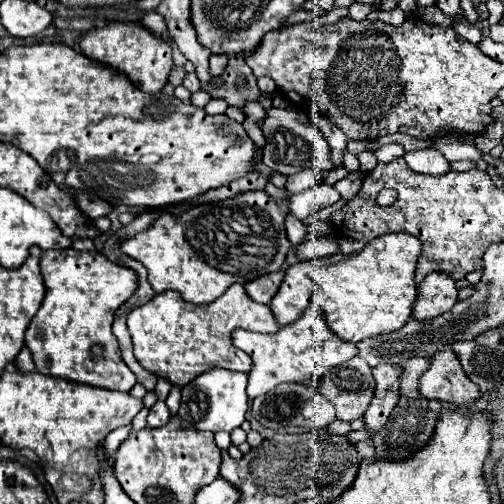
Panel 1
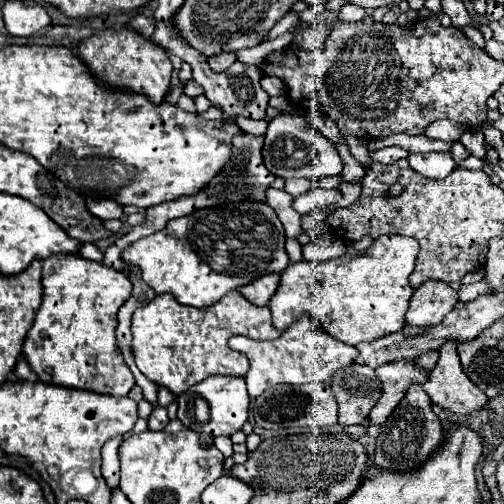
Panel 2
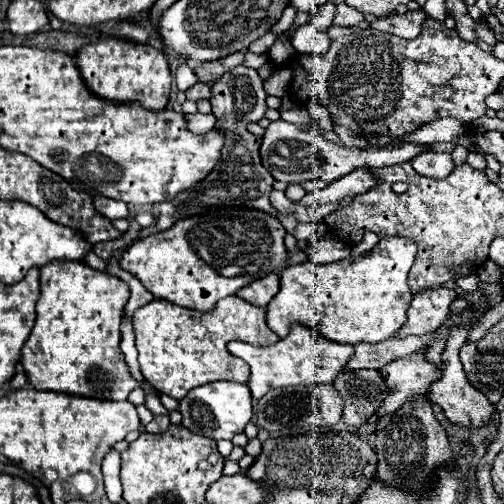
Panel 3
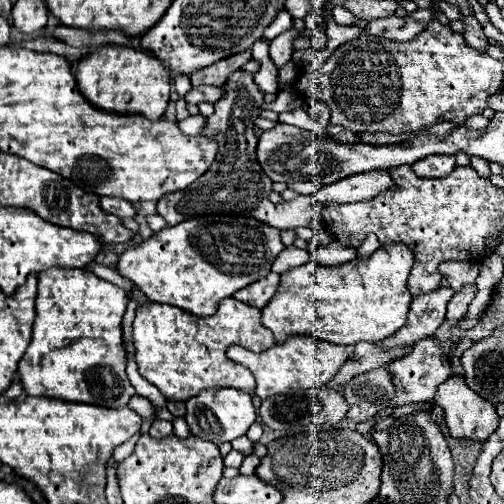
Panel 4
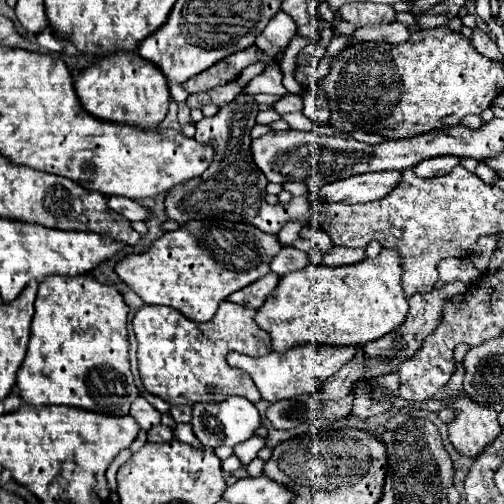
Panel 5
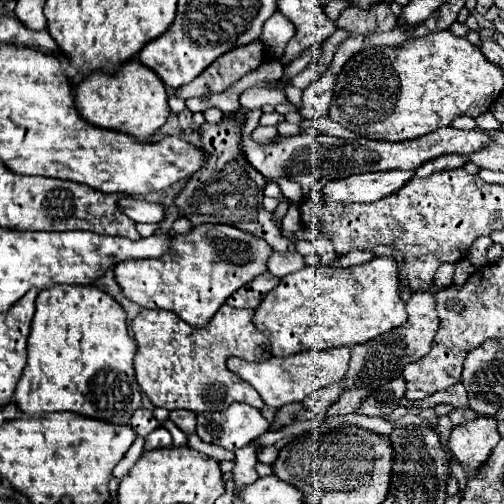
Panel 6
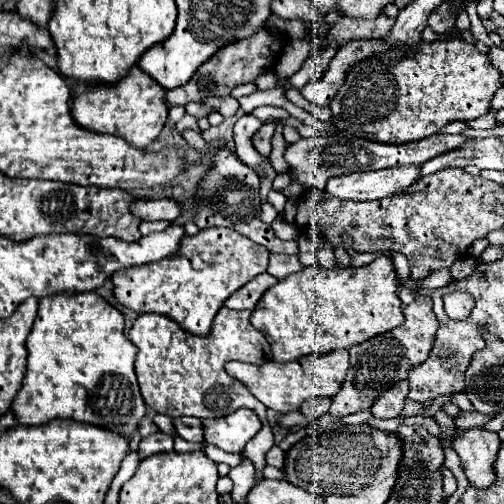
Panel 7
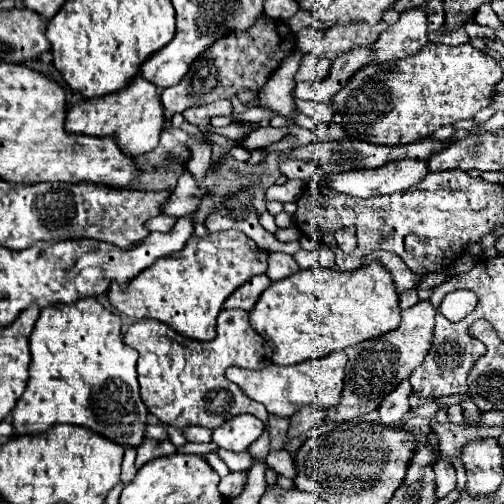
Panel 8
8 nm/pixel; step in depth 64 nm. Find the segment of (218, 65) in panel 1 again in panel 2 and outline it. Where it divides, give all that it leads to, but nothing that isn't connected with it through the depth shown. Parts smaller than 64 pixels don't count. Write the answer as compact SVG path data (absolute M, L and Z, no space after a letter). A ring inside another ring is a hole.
M220 54L220 56L212 56L212 58L208 58L208 64L210 64L212 72L224 72L234 60L236 60L234 54Z

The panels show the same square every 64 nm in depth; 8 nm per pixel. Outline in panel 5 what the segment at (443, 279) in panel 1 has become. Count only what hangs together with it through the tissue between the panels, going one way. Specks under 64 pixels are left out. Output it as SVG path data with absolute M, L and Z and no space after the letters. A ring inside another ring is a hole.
M450 282L450 284L444 284L440 288L434 288L432 292L426 292L426 294L420 294L420 296L412 296L408 302L410 302L410 312L406 316L406 322L396 328L392 334L380 338L380 340L374 340L374 342L368 342L364 344L364 350L368 352L368 356L372 356L372 368L368 368L368 372L362 376L362 378L376 378L376 376L382 376L382 374L388 374L388 372L396 372L400 360L406 360L408 356L414 356L418 350L420 350L420 344L424 342L424 338L428 334L432 334L436 330L436 326L442 322L442 310L444 310L444 302L466 290L466 284L462 282Z

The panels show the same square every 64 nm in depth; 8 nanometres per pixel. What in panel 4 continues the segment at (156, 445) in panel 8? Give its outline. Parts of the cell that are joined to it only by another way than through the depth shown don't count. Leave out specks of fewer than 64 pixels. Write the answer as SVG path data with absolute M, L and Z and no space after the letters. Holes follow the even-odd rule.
M156 418L156 420L152 422L152 426L150 426L150 436L152 436L152 438L164 438L164 436L168 436L170 432L172 432L172 422L168 422L168 420Z

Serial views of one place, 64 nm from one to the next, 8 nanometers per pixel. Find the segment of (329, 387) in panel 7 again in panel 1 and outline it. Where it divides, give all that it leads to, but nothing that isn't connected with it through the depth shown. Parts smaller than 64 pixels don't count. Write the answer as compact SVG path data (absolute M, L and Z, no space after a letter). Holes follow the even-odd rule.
M310 306L296 322L282 326L274 334L260 334L236 328L232 332L232 340L236 346L250 354L252 370L248 372L248 398L254 400L276 388L282 382L308 382L318 380L330 368L344 364L352 356L356 356L356 344L340 340L326 324L324 312L318 306Z

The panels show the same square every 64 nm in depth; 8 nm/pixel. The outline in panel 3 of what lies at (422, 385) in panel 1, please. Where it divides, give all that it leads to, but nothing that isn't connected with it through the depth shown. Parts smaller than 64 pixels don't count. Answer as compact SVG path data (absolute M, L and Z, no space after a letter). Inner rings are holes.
M456 328L456 332L450 332L450 338L446 340L446 346L444 346L444 352L442 352L442 364L440 364L440 372L442 376L430 384L430 392L428 392L428 398L438 404L446 418L454 424L460 424L460 426L482 426L488 422L490 414L494 412L494 406L488 402L488 398L478 392L466 378L464 370L462 370L462 364L458 360L458 352L462 348L462 344L466 342L466 334L468 332L460 332L460 328Z

